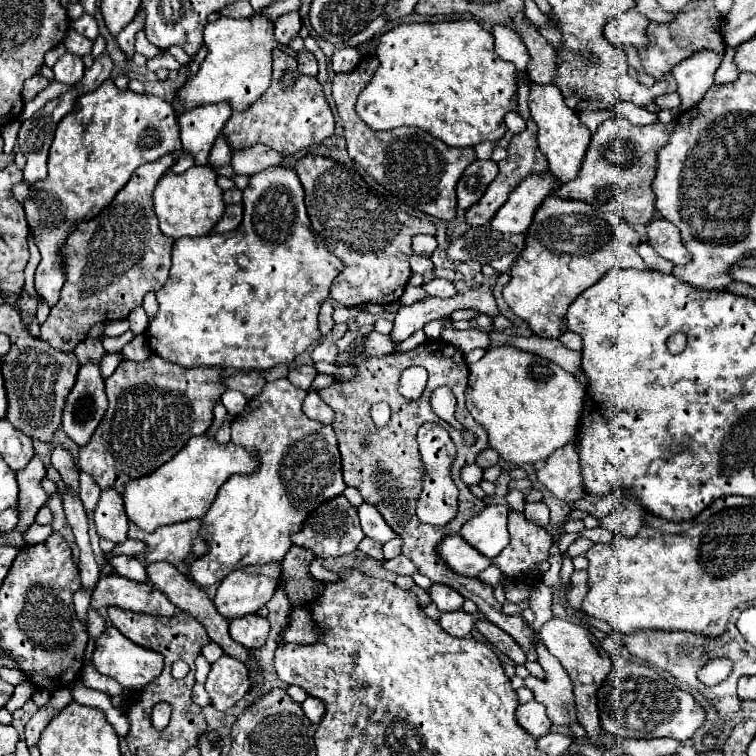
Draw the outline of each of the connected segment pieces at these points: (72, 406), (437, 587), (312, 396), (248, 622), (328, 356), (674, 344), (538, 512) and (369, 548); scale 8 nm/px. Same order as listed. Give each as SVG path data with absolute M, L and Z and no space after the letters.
M92 360L80 366L74 390L62 410L62 428L76 442L86 444L108 408L100 366Z
M432 584L428 592L440 612L454 612L454 610L460 610L464 604L464 598L446 584Z
M308 392L306 400L304 400L304 414L312 420L318 420L318 422L332 422L334 418L334 412L330 406L326 406L322 402L322 398L318 396L318 392Z
M248 614L230 622L230 636L244 648L260 648L268 638L268 620L256 614Z
M320 342L314 350L312 350L312 362L316 364L316 362L330 362L330 364L334 364L336 362L336 358L338 358L338 348L336 348L336 344L332 344L332 342Z
M678 332L673 336L670 336L667 342L668 351L673 354L679 354L681 353L687 344L687 338L686 335L682 332Z
M528 502L526 504L526 510L524 510L524 516L534 522L536 526L546 526L550 522L550 510L544 502Z
M368 536L358 544L358 550L362 550L364 554L368 554L368 556L372 556L376 560L384 560L382 558L382 544L376 542L376 540L372 540L372 538L368 538Z

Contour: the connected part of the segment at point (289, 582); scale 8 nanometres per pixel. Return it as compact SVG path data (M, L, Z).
M292 546L288 550L288 554L284 556L284 560L280 562L280 566L282 566L280 588L286 592L292 606L308 604L320 592L318 582L308 572L308 564L314 558L316 556L310 550Z

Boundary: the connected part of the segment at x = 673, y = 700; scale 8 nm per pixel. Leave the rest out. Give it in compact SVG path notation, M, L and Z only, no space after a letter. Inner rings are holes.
M622 658L612 664L612 672L598 690L598 708L604 730L620 738L668 736L684 742L692 738L696 728L704 722L704 712L696 700L688 692L682 692L668 672L646 664L626 662Z

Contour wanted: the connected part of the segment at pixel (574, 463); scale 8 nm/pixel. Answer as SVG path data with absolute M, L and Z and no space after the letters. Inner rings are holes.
M574 442L556 450L546 464L536 472L538 482L550 490L556 498L564 502L572 502L584 496L580 464L578 464L578 448Z

